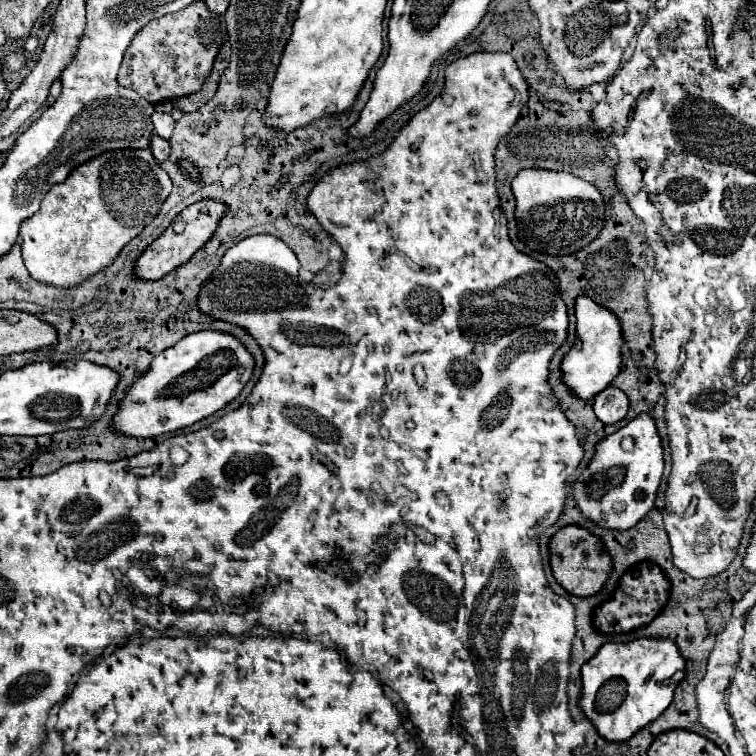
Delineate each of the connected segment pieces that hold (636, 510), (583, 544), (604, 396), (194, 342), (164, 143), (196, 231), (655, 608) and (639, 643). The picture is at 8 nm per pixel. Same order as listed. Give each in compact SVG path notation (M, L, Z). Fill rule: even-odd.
M646 412L646 414L636 416L618 432L604 438L600 444L596 444L596 456L590 460L588 468L580 474L580 480L574 482L576 506L582 510L586 518L596 520L596 524L602 518L606 528L626 530L634 526L640 518L644 518L648 510L654 506L662 474L664 474L662 438L656 430L656 420L652 418L650 412ZM624 436L634 436L636 446L632 452L622 450L620 442ZM614 502L624 502L626 510L616 514L612 508Z
M564 526L550 540L550 566L562 588L574 596L598 594L612 574L612 556L598 536L584 526Z
M608 386L594 398L594 414L604 424L616 424L626 416L628 404L628 396L622 390L618 390L616 386Z
M220 330L188 334L172 348L158 354L150 370L134 382L128 396L120 402L112 430L136 438L154 438L192 426L232 402L252 378L252 372L254 356L234 334Z
M154 134L152 136L152 142L150 142L150 150L152 150L152 154L154 154L154 158L158 162L164 162L170 156L170 142Z
M204 198L200 202L190 204L186 210L182 210L182 214L170 224L170 228L154 242L146 248L146 252L138 258L136 264L136 276L144 278L144 280L158 280L164 278L166 274L170 274L172 270L176 270L178 266L186 264L216 232L216 228L220 226L220 220L226 216L228 212L228 204L224 204L222 200L212 200L212 198Z
M644 560L640 564L636 564L636 568L630 568L622 580L620 580L620 592L614 592L612 602L606 602L604 606L600 606L600 610L596 612L596 628L598 630L606 630L608 634L612 632L630 632L638 626L648 624L654 616L660 614L660 610L666 606L668 598L670 598L670 588L672 582L668 582L670 578L662 572L662 568L650 560Z
M644 636L632 642L608 642L582 666L580 706L602 738L628 740L670 706L676 690L672 678L684 668L686 658L668 638Z

